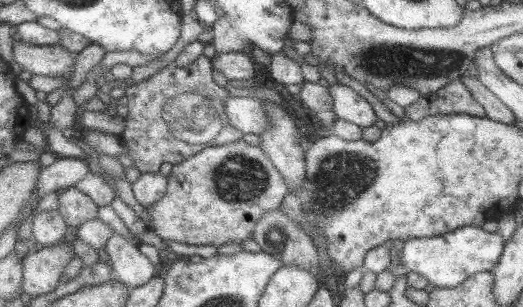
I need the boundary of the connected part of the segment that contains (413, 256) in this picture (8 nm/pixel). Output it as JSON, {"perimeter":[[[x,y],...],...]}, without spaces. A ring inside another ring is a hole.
{"perimeter":[[[481,226],[457,227],[454,231],[449,231],[444,235],[409,239],[401,249],[400,261],[402,265],[405,265],[411,272],[419,273],[435,287],[453,288],[460,285],[466,278],[478,272],[492,271],[498,263],[500,255],[502,255],[504,246],[505,240],[499,231],[488,232],[482,229]]]}

